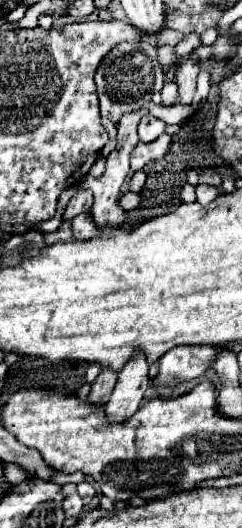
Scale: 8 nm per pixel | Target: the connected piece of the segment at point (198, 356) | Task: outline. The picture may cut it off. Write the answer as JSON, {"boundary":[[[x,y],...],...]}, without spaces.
{"boundary":[[[182,345],[180,349],[170,349],[160,357],[158,383],[180,383],[194,377],[200,377],[216,355],[214,345]]]}

